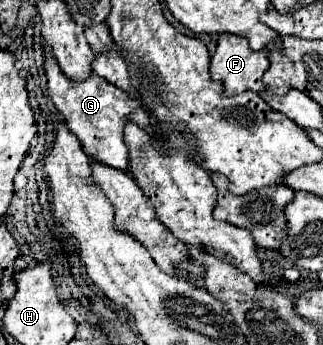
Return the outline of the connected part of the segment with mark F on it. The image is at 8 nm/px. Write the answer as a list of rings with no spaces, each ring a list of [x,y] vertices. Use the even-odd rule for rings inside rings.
[[[222,33],[210,61],[210,73],[224,83],[224,95],[264,91],[262,73],[270,67],[266,51],[252,51],[244,37]]]

